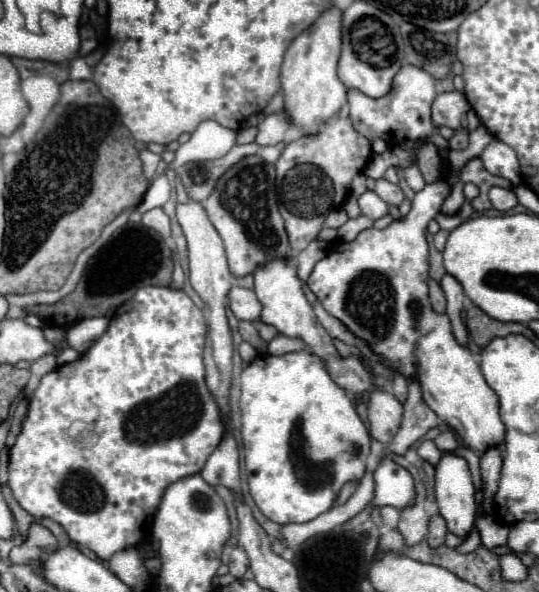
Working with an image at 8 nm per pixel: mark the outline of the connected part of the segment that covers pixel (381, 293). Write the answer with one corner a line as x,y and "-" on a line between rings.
435,181
425,185
421,191
415,193
411,211
405,219
393,221
385,229
365,229
357,235
353,243
345,243
345,251
331,249
325,259
321,259
311,277
309,287
321,299
323,307
343,321
357,337
365,339
371,349
387,359
389,367
399,369
407,379
417,375
421,379
423,387
423,399
425,403
437,413
439,419
443,419
447,425
451,425
457,435
465,441
467,447
473,451
487,451
489,447
499,447
505,439
505,425
499,417
499,397
497,393
487,385
481,367
469,353
469,349
461,347
453,333
451,323
447,315
439,315
431,309
429,295
427,295
427,277
429,277
429,263
427,263
427,223
439,213
443,201
447,199
451,191
451,185
447,181

